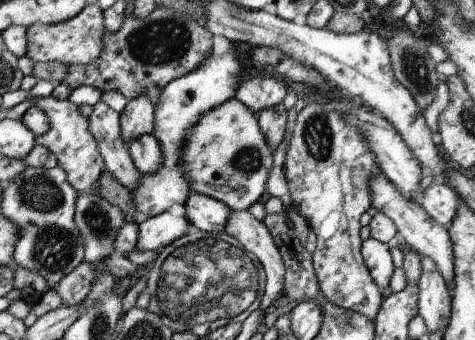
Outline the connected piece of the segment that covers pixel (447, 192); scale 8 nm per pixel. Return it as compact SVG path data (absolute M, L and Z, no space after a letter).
M436 181L422 190L419 203L429 216L448 229L455 213L459 211L459 197L459 194L451 186Z

